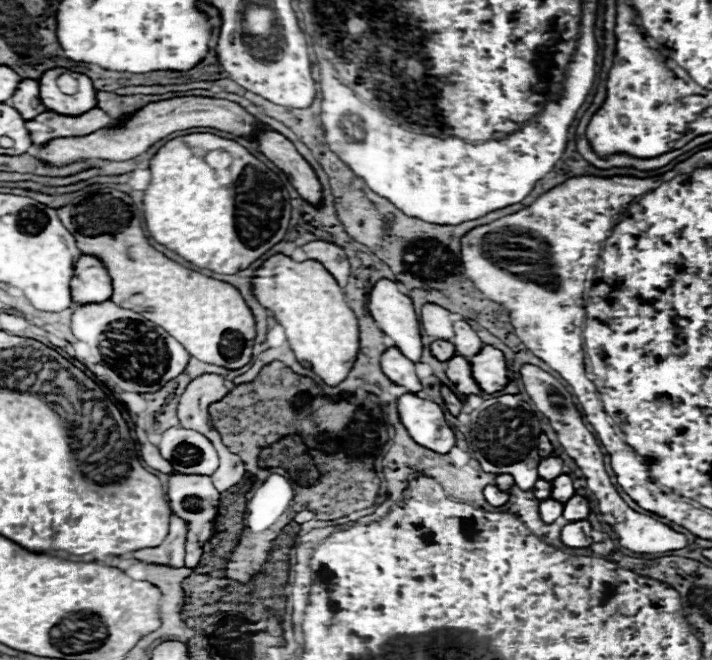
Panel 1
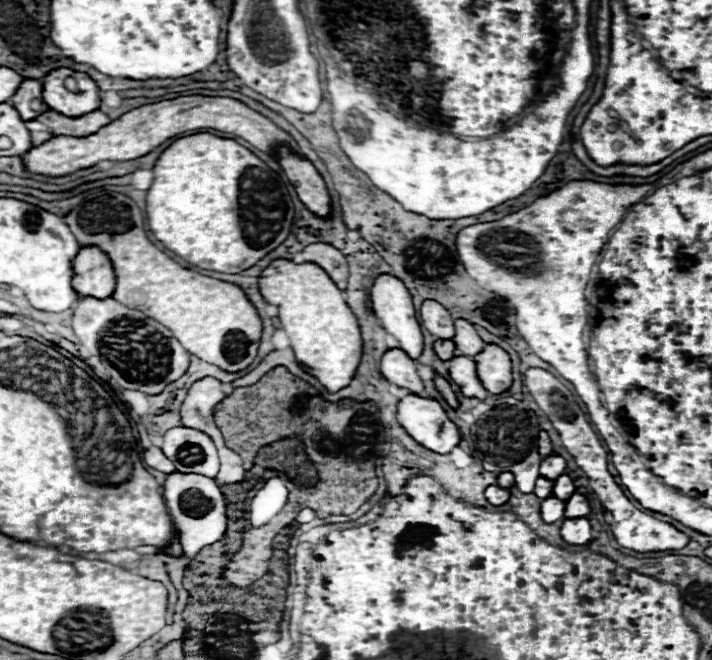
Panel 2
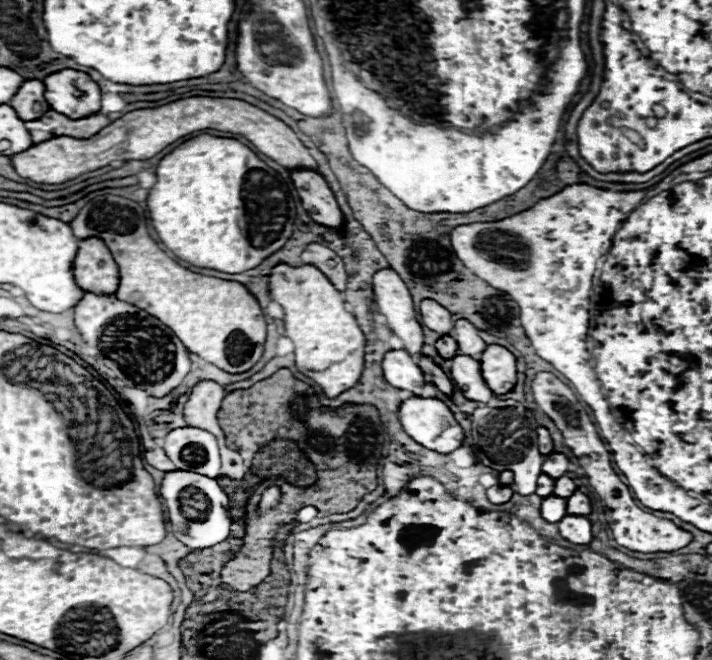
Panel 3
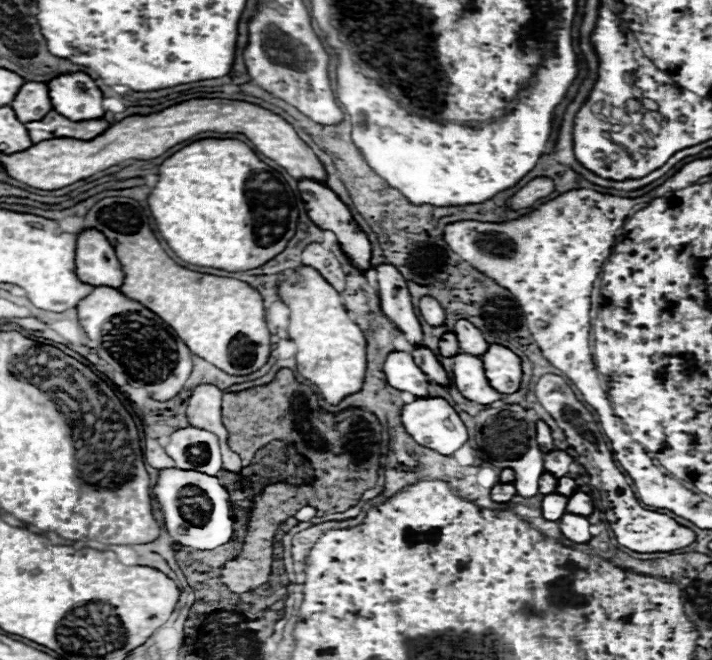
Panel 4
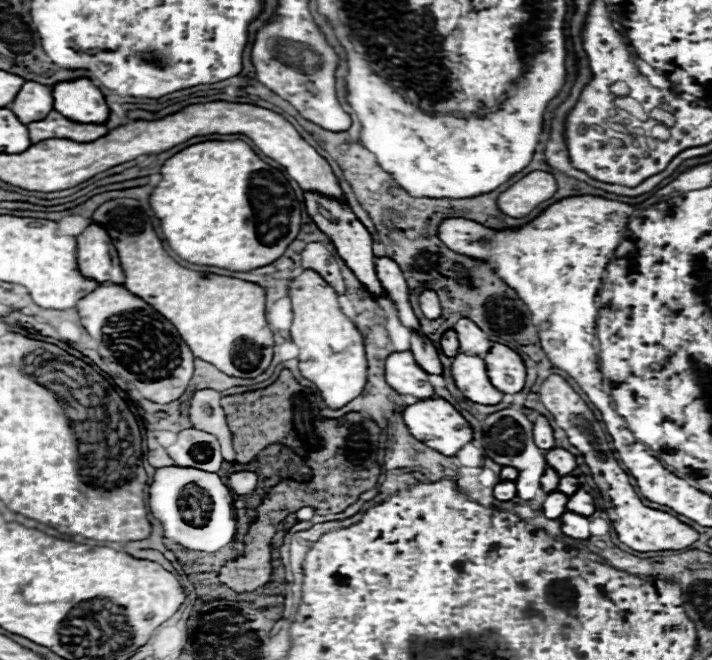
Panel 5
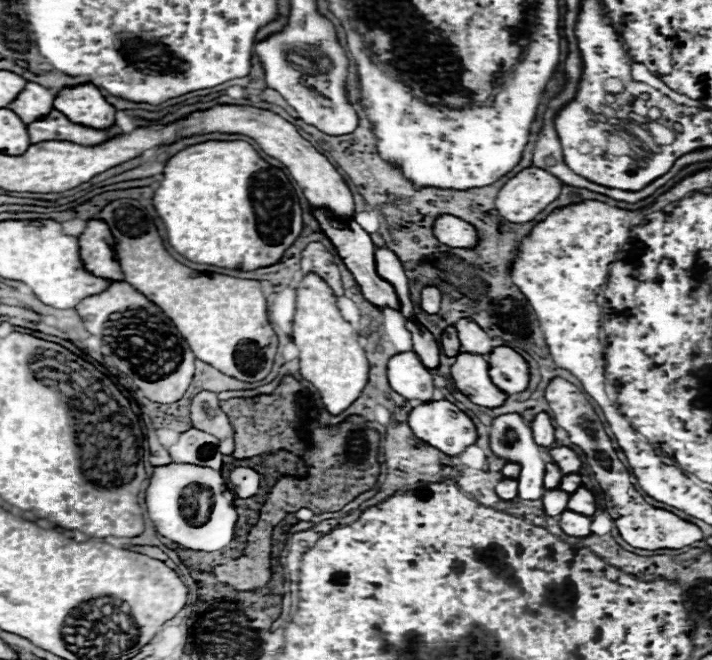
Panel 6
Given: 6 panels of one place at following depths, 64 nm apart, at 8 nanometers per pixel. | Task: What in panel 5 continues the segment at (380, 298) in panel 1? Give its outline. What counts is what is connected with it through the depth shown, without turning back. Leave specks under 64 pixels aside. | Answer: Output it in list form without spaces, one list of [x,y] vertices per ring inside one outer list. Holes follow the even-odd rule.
[[[380,256],[380,258],[376,258],[376,276],[382,282],[382,286],[386,288],[386,292],[390,292],[388,298],[396,306],[402,324],[410,330],[420,330],[418,318],[408,300],[408,284],[406,284],[406,278],[404,278],[400,266],[392,258]]]

